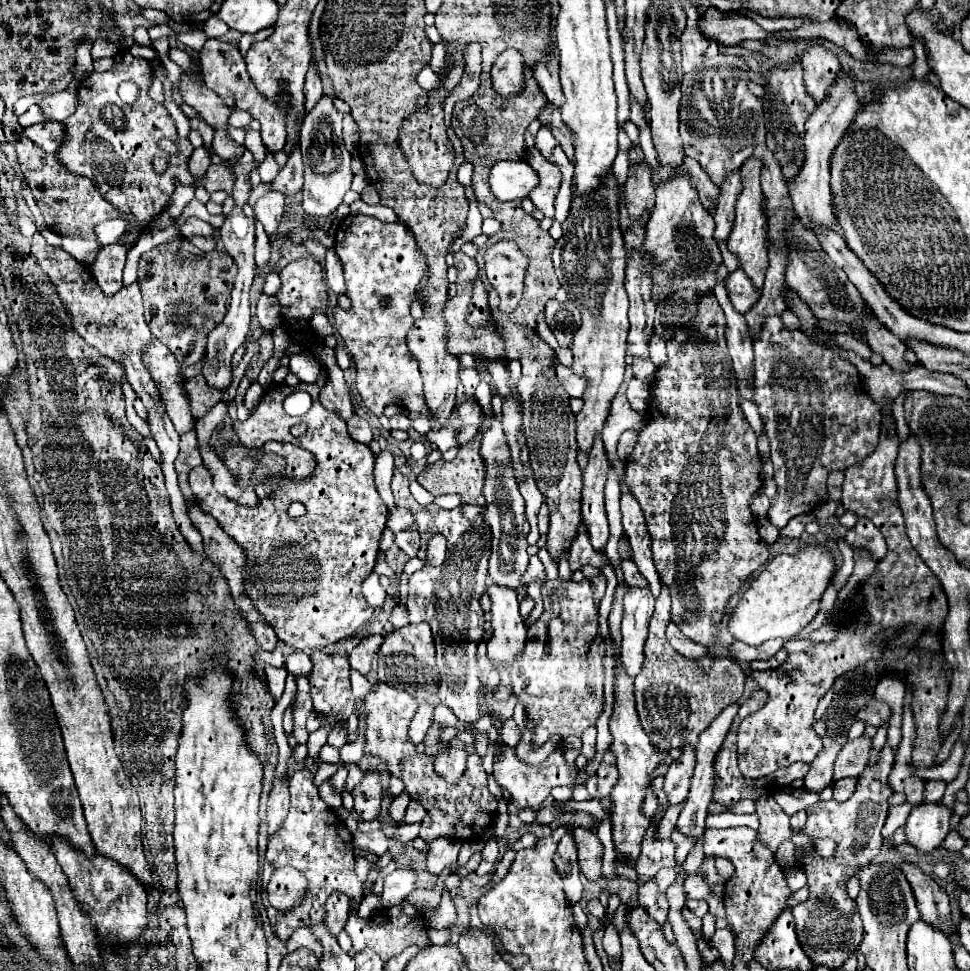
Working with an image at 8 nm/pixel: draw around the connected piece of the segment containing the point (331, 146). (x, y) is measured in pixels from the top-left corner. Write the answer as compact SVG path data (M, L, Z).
M322 96L320 104L316 104L316 108L306 114L300 128L300 148L304 156L302 208L312 220L328 218L342 204L354 176L350 168L350 152L342 142L342 114L336 112L330 96Z

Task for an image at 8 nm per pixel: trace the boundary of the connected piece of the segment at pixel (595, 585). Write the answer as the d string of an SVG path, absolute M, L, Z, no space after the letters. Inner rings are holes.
M596 574L596 576L592 576L588 582L592 584L594 602L596 602L596 606L598 606L600 600L602 600L602 596L604 596L604 590L606 590L606 576L604 576L604 574Z

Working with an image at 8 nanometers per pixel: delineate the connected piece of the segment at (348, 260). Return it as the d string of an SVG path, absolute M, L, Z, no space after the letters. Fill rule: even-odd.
M346 216L336 230L336 254L344 266L350 308L334 306L334 328L346 342L346 348L356 364L356 388L364 406L380 416L382 408L396 404L418 412L420 418L432 420L428 404L422 396L420 368L406 346L406 334L412 328L410 304L416 300L416 288L426 274L424 254L416 248L412 232L402 222L382 222L374 216ZM382 298L388 298L388 308L382 308Z

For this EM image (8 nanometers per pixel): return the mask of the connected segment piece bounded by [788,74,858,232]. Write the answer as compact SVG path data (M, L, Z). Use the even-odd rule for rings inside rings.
M840 74L836 84L828 90L826 100L814 110L814 114L806 120L806 160L796 178L788 180L790 196L794 202L794 210L804 222L804 228L812 232L812 224L824 224L824 228L834 228L836 218L832 216L832 192L830 192L830 172L828 172L828 160L832 158L832 148L840 144L844 132L848 130L848 124L852 124L852 116L856 116L858 110L858 96L854 94L854 78L848 74Z

